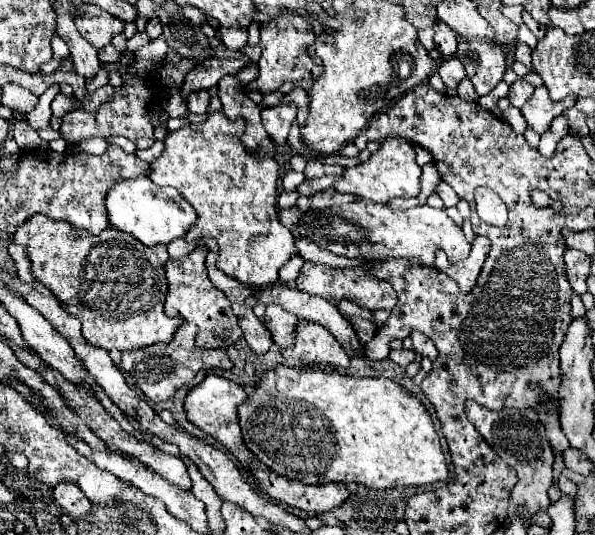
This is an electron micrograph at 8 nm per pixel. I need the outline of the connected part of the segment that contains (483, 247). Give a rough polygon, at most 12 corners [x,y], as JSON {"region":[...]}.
{"region":[[475,237],[471,255],[449,263],[437,251],[437,269],[453,277],[463,293],[477,283],[491,243]]}

